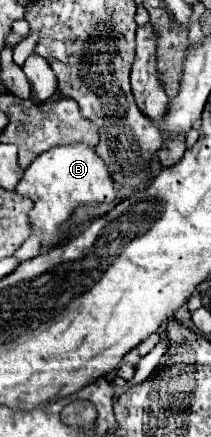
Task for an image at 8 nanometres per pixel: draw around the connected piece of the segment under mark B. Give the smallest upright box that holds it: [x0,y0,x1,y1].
[16,143,114,243]

